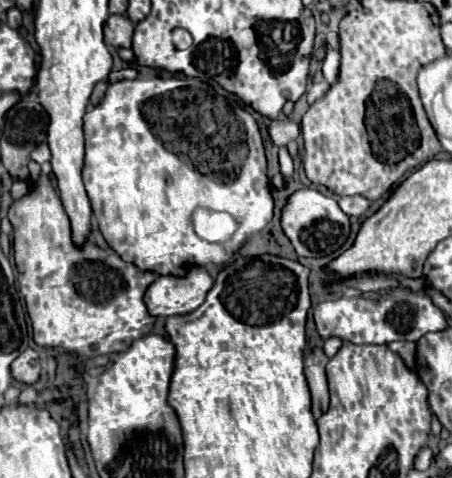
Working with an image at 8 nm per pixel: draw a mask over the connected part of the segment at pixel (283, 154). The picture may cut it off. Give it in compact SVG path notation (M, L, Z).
M282 147L282 151L280 151L280 171L284 173L286 181L290 181L290 179L292 179L294 167L292 167L292 157L290 157L290 153L288 153L288 149L286 149L286 147Z

